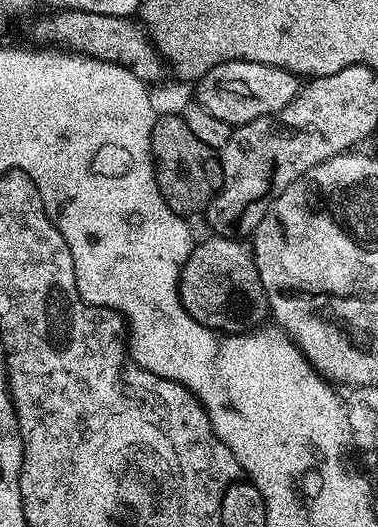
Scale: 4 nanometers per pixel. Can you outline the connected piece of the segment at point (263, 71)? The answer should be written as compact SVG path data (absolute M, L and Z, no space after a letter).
M221 62L198 79L196 89L196 101L233 128L280 112L280 108L298 95L300 78L279 66L265 66L259 62Z

